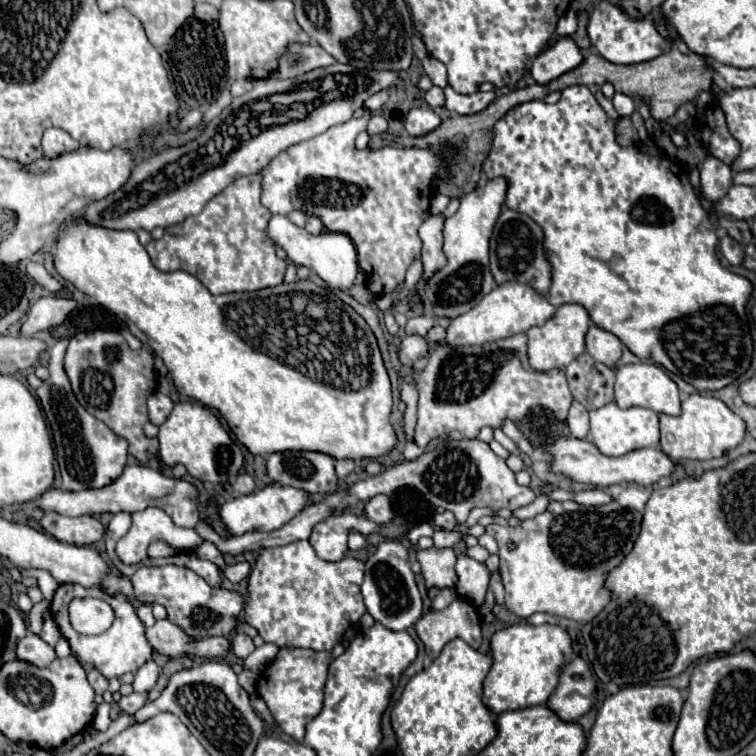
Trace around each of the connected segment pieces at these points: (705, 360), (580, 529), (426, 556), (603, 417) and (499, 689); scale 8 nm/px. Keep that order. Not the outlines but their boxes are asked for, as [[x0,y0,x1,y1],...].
[[484,86,754,390],[486,500,642,622],[416,548,456,588],[590,402,660,456],[482,622,574,716]]

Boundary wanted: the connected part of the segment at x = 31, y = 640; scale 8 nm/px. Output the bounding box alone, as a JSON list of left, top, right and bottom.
[16,634,56,668]

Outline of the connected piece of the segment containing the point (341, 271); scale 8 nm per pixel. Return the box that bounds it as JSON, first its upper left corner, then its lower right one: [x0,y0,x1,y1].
[268,216,358,290]

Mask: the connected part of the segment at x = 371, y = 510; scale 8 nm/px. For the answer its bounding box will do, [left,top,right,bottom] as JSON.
[366,494,394,524]

